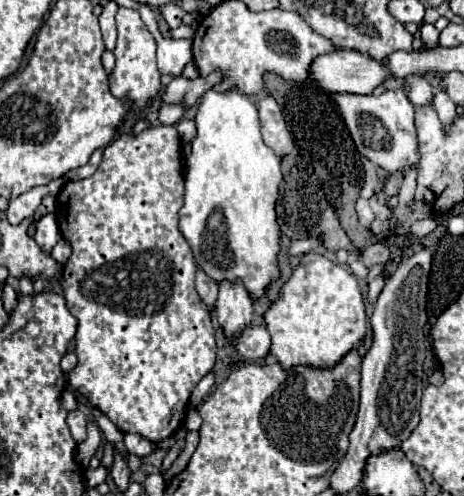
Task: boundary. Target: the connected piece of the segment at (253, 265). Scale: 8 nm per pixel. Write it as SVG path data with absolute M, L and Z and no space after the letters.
M209 90L201 98L195 116L197 134L191 142L191 154L185 168L185 204L179 210L179 230L193 250L195 262L217 282L243 280L253 298L263 296L267 284L279 276L279 224L275 222L275 200L279 194L281 160L263 144L259 110L247 94L239 90Z

